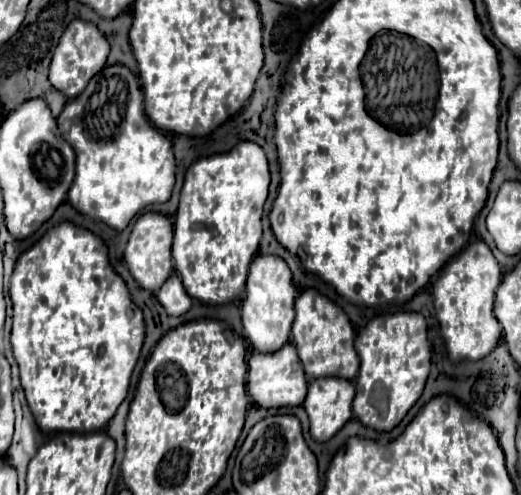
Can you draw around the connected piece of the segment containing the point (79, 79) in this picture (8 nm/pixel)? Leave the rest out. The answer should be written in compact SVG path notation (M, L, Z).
M75 19L69 23L69 27L65 29L65 33L55 49L55 55L51 61L51 71L49 71L49 81L67 99L73 99L85 89L89 79L105 67L107 55L109 55L109 43L103 37L103 33L93 23Z

